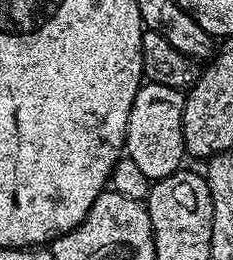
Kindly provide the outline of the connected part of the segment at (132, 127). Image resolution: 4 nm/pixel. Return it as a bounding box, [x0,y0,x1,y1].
[124,81,187,180]

